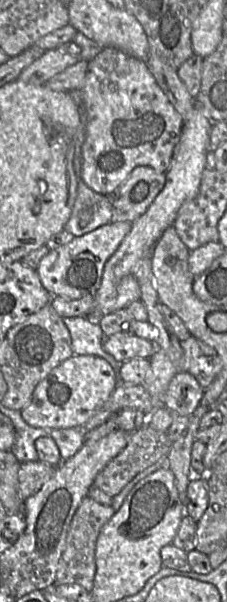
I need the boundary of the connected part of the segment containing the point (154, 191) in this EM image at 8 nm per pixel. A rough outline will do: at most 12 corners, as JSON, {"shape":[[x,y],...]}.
{"shape":[[136,167],[111,195],[111,223],[133,222],[162,191],[166,174]]}

